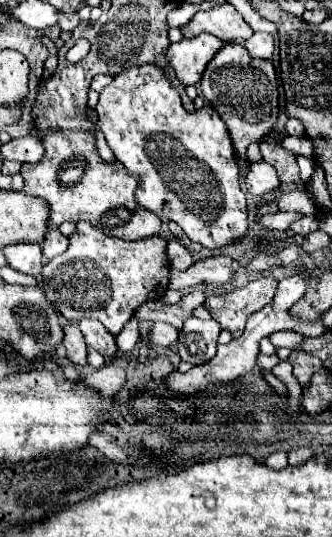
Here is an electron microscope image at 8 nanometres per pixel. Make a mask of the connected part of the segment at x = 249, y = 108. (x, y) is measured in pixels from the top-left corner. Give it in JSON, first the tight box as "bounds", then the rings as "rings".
{"bounds":[201,42,279,176],"rings":[[[239,42],[225,44],[205,68],[203,78],[201,78],[201,92],[203,92],[205,102],[211,108],[215,108],[219,116],[223,118],[223,122],[227,124],[237,156],[243,158],[239,166],[245,176],[249,170],[247,168],[249,162],[245,160],[247,144],[261,142],[261,140],[273,142],[271,138],[267,138],[267,134],[277,122],[279,92],[277,92],[277,78],[275,78],[275,68],[271,60],[251,58],[247,54],[247,48]]]}

